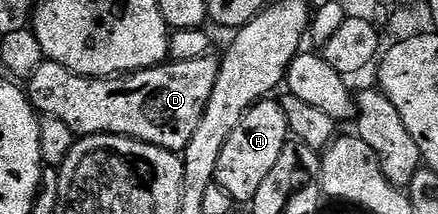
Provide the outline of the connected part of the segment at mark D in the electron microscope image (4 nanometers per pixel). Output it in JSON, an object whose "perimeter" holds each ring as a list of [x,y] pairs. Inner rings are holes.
{"perimeter":[[[209,56],[185,62],[169,60],[148,70],[133,70],[131,74],[110,78],[87,78],[62,68],[62,64],[45,60],[38,72],[26,79],[26,93],[33,110],[41,115],[58,116],[58,120],[64,121],[78,136],[117,134],[154,144],[163,150],[183,152],[202,120],[202,112],[206,112],[206,104],[210,100],[210,92],[214,92],[214,80],[218,80],[219,71],[220,58]]]}

